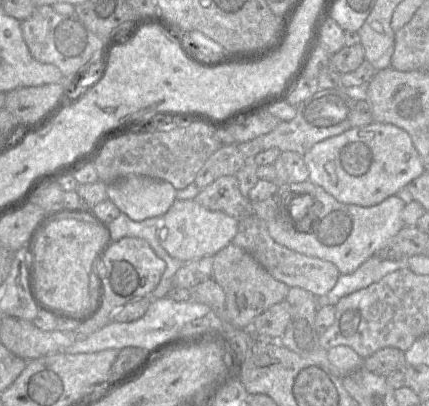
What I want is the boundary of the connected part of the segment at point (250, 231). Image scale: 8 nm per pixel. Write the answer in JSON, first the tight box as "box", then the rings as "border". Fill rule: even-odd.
{"box":[231,213,340,300],"border":[[[254,213],[238,221],[238,228],[231,243],[249,253],[270,275],[289,287],[299,287],[312,293],[319,300],[324,300],[335,286],[340,272],[332,262],[290,250],[270,236],[265,221]]]}

